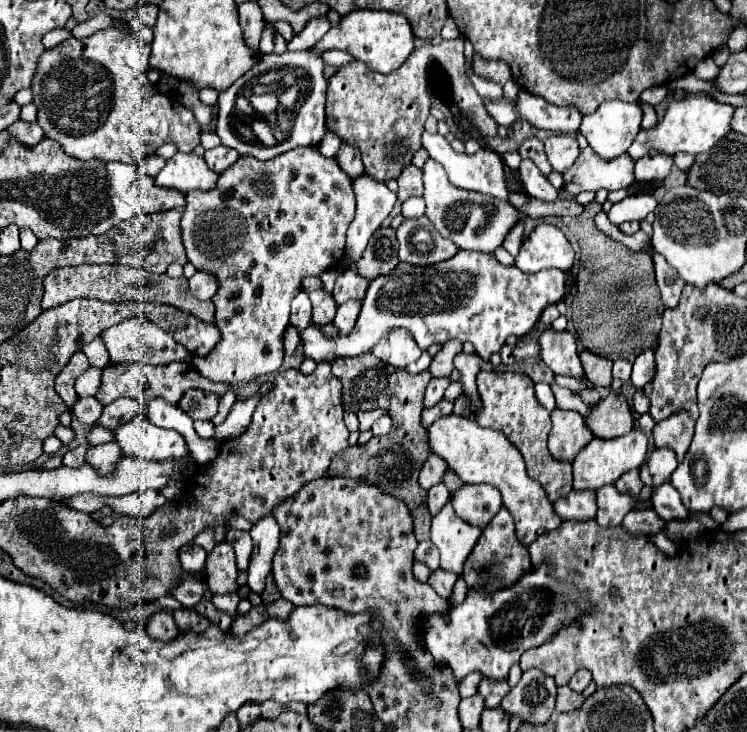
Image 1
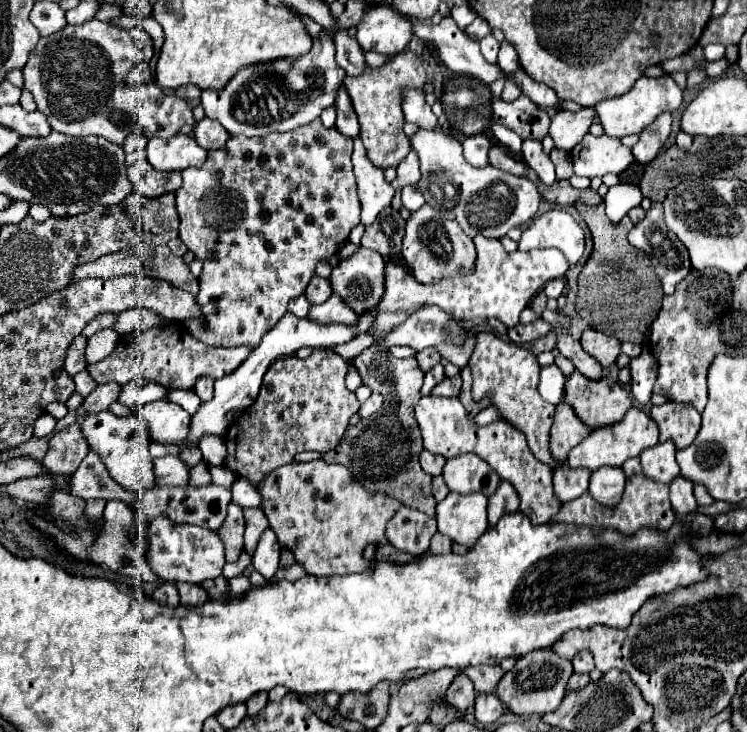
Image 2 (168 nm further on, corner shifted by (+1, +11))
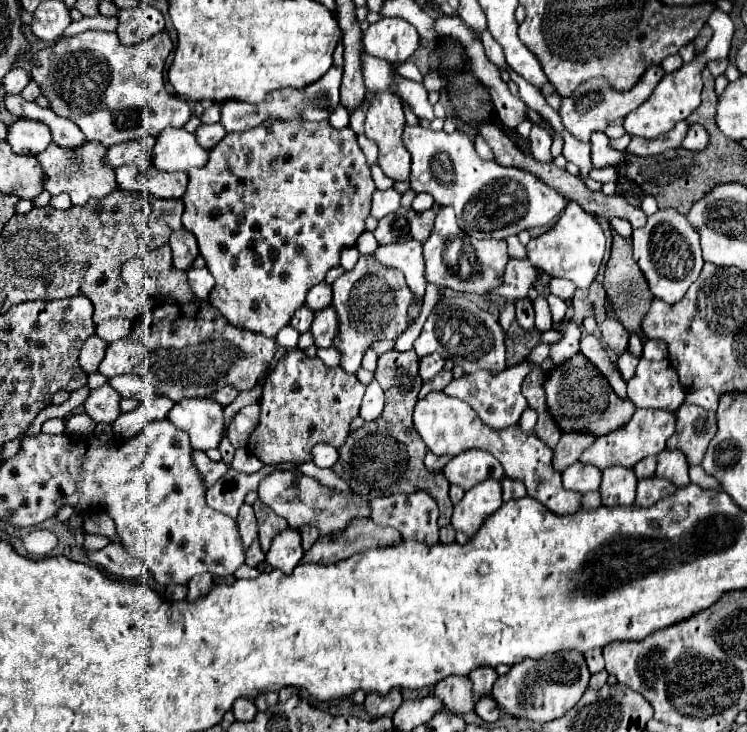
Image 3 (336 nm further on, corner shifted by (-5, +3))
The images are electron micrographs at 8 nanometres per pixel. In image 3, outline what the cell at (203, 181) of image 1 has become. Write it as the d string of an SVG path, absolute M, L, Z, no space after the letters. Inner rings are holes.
M168 126L156 140L152 160L160 170L186 172L194 166L206 164L208 150L204 150L186 128Z

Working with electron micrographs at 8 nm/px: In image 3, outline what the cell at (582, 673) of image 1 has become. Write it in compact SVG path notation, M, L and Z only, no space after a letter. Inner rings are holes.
M592 648L592 650L588 650L586 654L586 662L588 662L588 668L590 668L590 672L592 674L596 674L596 672L600 672L600 670L604 670L604 658L602 658L602 648Z

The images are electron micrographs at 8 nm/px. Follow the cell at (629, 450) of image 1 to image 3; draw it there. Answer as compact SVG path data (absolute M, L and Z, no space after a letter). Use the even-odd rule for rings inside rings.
M652 408L650 410L636 410L632 420L626 426L618 428L616 432L596 438L596 442L582 452L580 462L598 466L600 470L608 468L608 466L616 466L616 464L632 468L642 458L660 454L666 446L666 440L674 434L674 428L676 428L676 412L672 412L672 410L652 410Z

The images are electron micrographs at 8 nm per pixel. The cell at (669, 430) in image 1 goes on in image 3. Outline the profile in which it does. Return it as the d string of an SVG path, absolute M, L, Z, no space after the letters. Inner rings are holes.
M682 404L676 412L676 432L670 436L666 450L680 450L690 464L700 464L716 434L716 412L692 404Z

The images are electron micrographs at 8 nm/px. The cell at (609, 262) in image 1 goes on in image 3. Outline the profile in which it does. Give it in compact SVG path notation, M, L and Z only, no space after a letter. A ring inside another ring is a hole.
M616 232L614 234L614 246L612 246L612 256L606 264L606 276L604 276L604 288L608 298L614 304L614 318L622 320L624 328L628 332L634 330L634 326L642 324L642 318L646 316L654 296L650 296L650 290L646 290L646 280L638 268L638 264L632 258L632 240L630 238L622 238Z

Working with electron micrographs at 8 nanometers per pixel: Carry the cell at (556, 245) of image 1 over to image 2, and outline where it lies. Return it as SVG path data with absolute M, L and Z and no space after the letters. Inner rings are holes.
M548 210L534 218L522 232L518 250L558 248L570 264L578 262L584 254L584 230L564 210Z

